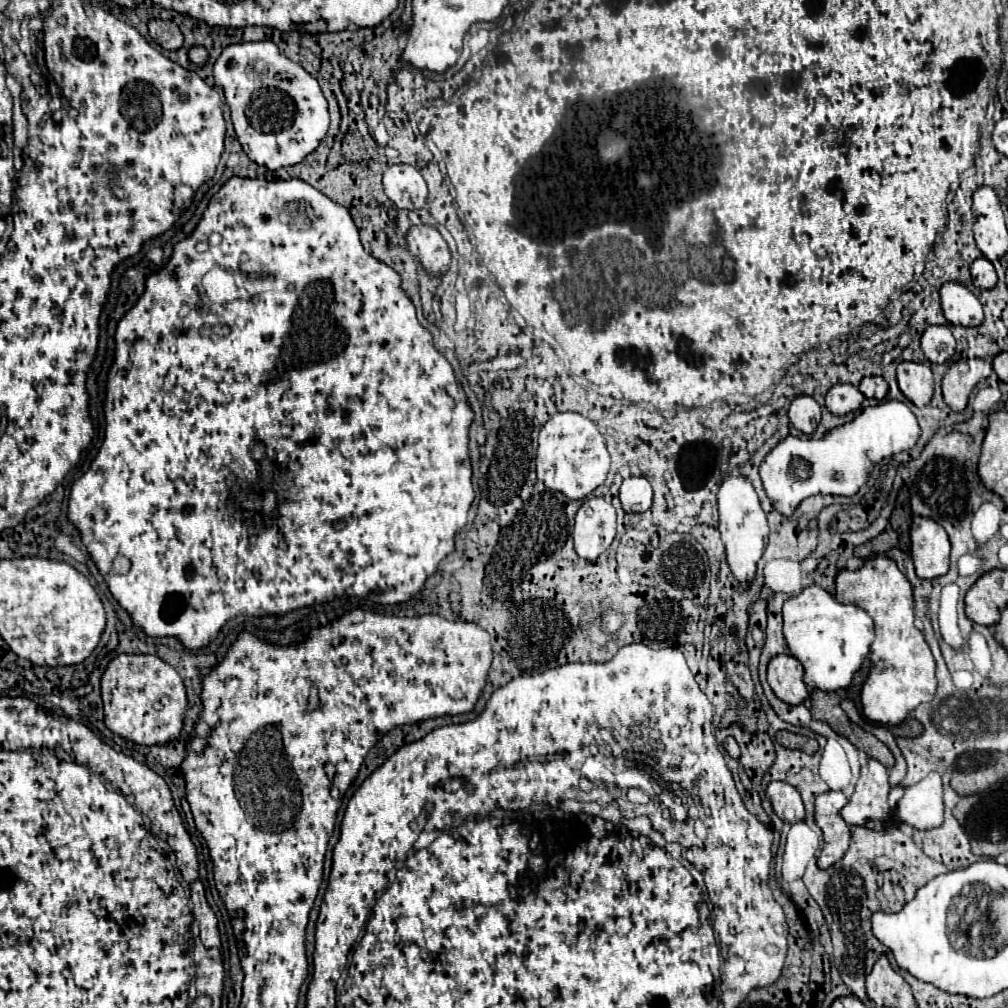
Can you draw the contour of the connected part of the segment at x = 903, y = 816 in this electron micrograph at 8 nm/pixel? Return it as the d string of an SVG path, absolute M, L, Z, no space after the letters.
M932 771L920 783L904 789L904 797L896 805L896 815L900 821L920 831L940 827L944 821L942 795L942 777Z

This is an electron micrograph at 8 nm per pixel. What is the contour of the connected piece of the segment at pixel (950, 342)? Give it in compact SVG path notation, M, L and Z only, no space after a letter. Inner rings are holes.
M932 325L922 335L922 351L930 363L946 363L956 351L956 339L946 325Z

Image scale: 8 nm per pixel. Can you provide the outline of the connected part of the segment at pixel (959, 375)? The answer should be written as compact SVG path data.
M964 359L948 367L942 379L944 401L952 411L964 411L972 389L992 373L992 365L984 359Z

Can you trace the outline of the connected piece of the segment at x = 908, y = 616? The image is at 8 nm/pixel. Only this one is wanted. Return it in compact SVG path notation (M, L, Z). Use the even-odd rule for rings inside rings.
M870 557L864 561L864 567L856 571L838 571L834 599L838 603L858 605L874 619L876 637L870 645L870 659L890 661L884 671L870 671L860 693L862 713L878 725L902 723L910 711L914 711L920 703L930 701L936 693L936 661L922 631L914 625L914 599L908 579L892 559Z

